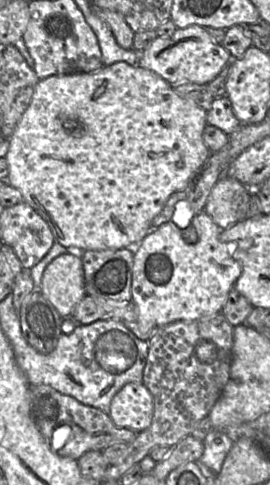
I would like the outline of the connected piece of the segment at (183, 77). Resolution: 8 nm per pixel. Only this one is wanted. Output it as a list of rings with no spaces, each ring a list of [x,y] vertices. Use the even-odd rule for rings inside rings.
[[[190,25],[177,28],[171,36],[157,36],[139,53],[138,64],[162,77],[172,86],[181,84],[208,84],[233,58],[230,53],[209,35],[206,28]]]

